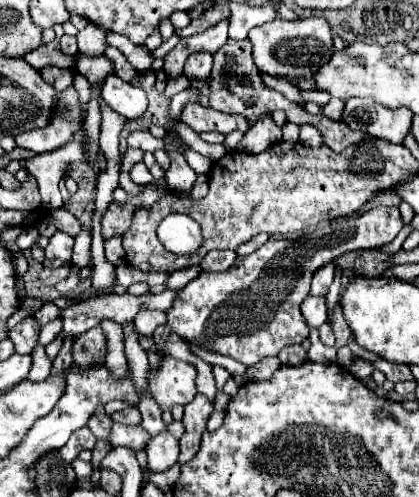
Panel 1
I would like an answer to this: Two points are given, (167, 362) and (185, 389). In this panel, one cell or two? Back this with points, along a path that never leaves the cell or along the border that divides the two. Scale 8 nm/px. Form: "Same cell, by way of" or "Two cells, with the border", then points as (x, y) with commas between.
Same cell, by way of (184, 383)

